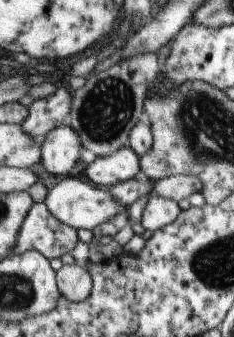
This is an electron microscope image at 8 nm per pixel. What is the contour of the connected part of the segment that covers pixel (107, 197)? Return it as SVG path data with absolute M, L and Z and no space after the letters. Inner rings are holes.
M71 176L63 177L63 179L57 182L52 188L49 188L42 202L47 206L47 210L49 210L61 224L65 224L74 229L85 228L85 230L91 231L95 226L107 222L116 214L125 212L127 216L126 224L133 229L134 234L141 234L141 232L143 232L143 227L140 223L131 224L131 222L129 222L130 214L128 207L119 204L107 190L102 189L102 187L91 186L91 184L86 184Z

